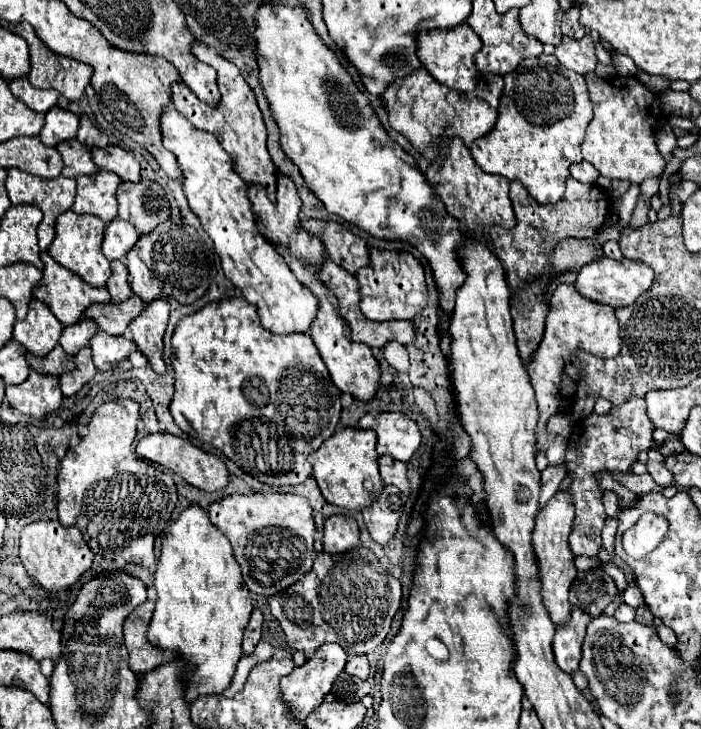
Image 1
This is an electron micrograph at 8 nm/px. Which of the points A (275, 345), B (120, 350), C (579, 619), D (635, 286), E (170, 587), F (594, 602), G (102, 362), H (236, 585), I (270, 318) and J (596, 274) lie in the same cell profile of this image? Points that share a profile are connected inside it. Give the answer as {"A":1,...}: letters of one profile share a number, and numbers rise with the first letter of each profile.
{"A":1,"B":2,"C":3,"D":4,"E":5,"F":6,"G":2,"H":5,"I":7,"J":4}

